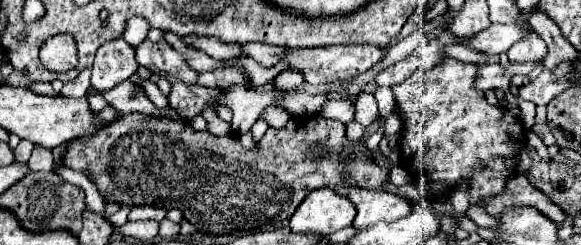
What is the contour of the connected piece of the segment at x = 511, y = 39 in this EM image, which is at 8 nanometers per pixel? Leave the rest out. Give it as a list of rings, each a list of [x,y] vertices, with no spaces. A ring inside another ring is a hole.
[[[493,23],[483,33],[477,33],[477,37],[473,37],[471,41],[463,41],[463,39],[459,39],[459,41],[467,47],[481,51],[481,53],[499,55],[499,53],[509,51],[517,41],[521,41],[521,37],[527,37],[527,33],[531,33],[531,31],[533,31],[531,27]]]

